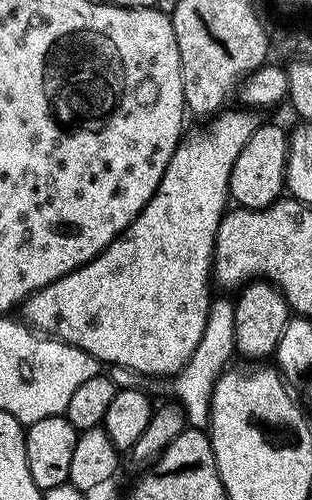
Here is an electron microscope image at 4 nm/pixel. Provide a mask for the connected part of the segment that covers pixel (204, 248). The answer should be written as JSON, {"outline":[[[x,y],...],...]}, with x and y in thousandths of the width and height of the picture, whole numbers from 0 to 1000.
{"outline":[[[776,214],[766,216],[728,216],[721,222],[702,224],[670,244],[676,250],[663,258],[647,258],[638,266],[615,268],[612,274],[609,268],[587,272],[583,280],[571,284],[571,292],[538,326],[538,334],[526,342],[526,358],[513,358],[513,366],[500,374],[487,398],[455,416],[449,430],[436,430],[429,444],[356,490],[333,494],[333,502],[321,502],[321,510],[298,514],[279,530],[263,530],[244,542],[231,542],[218,550],[205,550],[192,558],[154,566],[154,574],[141,574],[83,596],[64,612],[64,624],[74,626],[67,632],[77,636],[80,648],[93,650],[99,658],[119,662],[125,668],[192,682],[215,682],[218,688],[237,690],[256,702],[295,710],[321,726],[340,728],[343,722],[353,730],[381,730],[391,738],[420,738],[423,744],[458,746],[468,754],[554,756],[606,726],[609,712],[628,702],[628,686],[641,686],[641,670],[654,670],[654,654],[667,646],[667,622],[673,620],[679,600],[673,570],[679,572],[686,480],[699,468],[699,456],[705,454],[715,432],[731,418],[744,326],[756,326],[756,310],[769,310],[769,302],[782,302],[782,286],[795,286],[795,278],[808,278],[808,270],[824,262],[833,248],[830,236],[821,238],[808,228],[785,226],[785,222],[801,222]]]}

